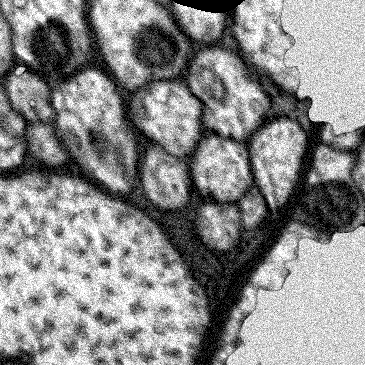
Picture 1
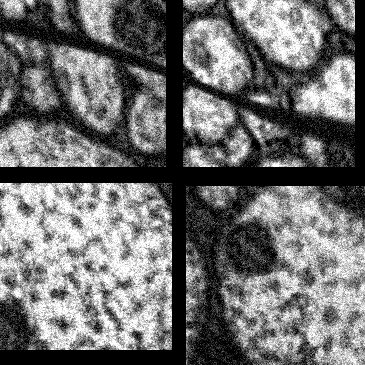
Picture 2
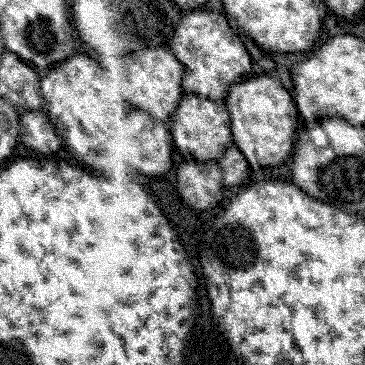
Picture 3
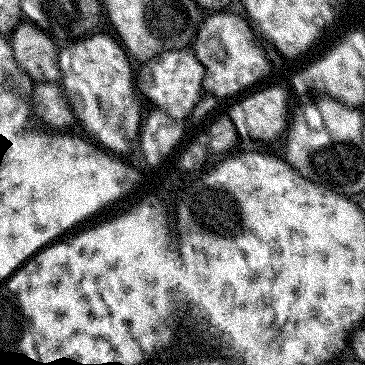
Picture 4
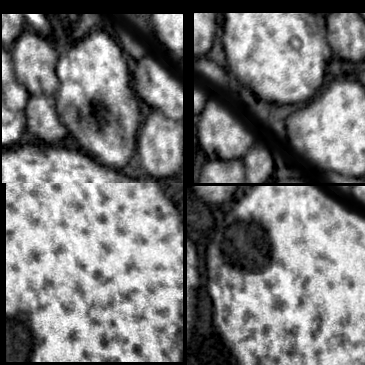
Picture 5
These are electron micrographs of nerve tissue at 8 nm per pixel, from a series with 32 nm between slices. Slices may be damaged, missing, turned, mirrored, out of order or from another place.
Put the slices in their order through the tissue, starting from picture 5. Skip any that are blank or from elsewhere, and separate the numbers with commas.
5, 1, 4, 2, 3

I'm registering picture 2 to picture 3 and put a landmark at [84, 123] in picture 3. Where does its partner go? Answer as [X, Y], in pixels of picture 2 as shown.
[86, 79]

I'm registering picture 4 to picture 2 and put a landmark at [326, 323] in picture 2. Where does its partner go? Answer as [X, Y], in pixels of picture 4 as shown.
[295, 297]

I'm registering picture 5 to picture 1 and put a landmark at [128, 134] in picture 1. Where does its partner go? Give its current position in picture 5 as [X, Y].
[131, 103]

